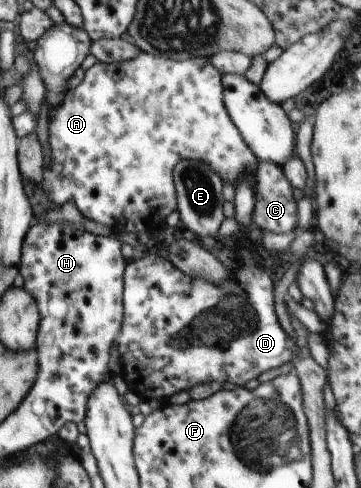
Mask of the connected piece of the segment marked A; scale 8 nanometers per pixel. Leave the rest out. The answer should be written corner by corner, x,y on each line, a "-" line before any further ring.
140,51
135,58
120,63
107,64
97,61
96,64
86,70
81,84
76,88
67,89
63,102
56,109
51,109
48,123
53,163
50,168
44,170
41,188
47,194
51,207
60,207
66,202
73,202
85,219
88,218
99,222
99,224
105,224
114,232
149,232
152,234
165,224
165,218
171,212
177,211
177,193
172,172
180,160
207,163
207,166
210,166
224,182
231,182
234,187
247,172
253,173
253,192
255,190
255,172
261,161
250,150
239,129
233,124
225,108
222,74
211,64
208,58
195,57
176,61
166,56
150,55

